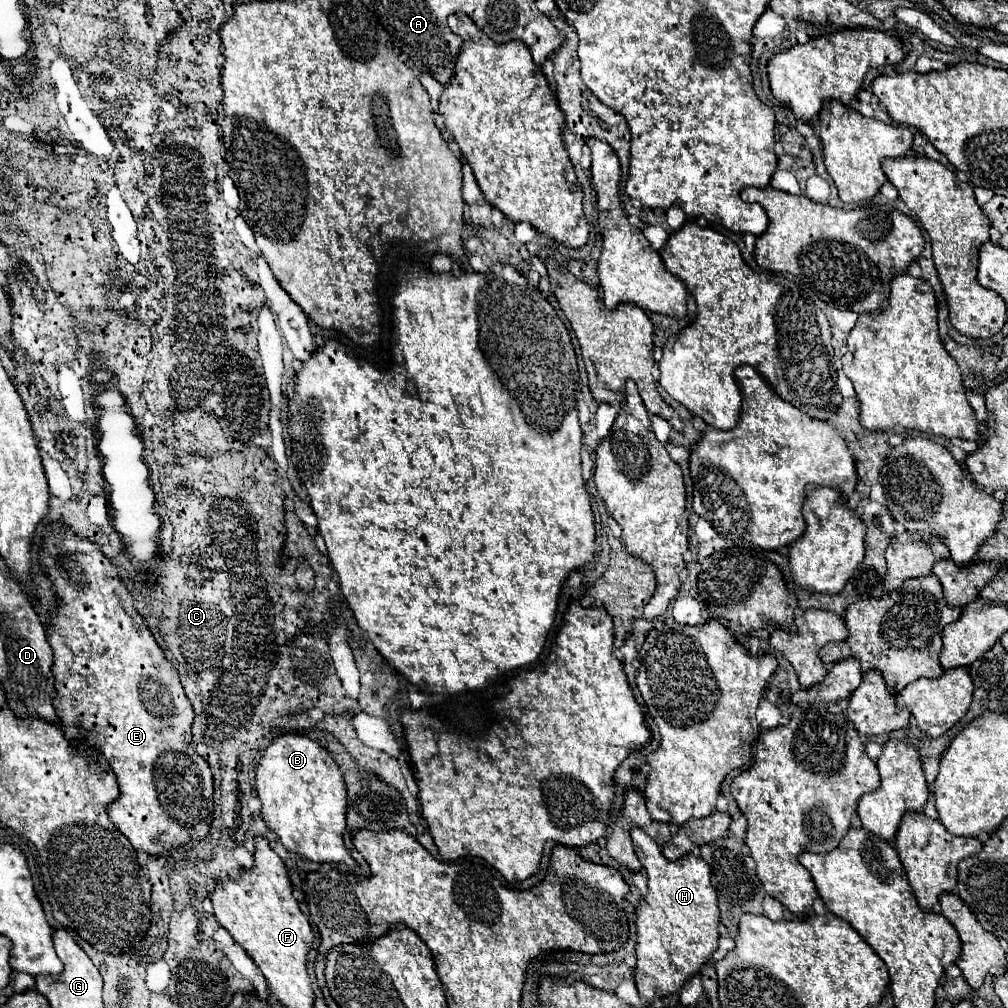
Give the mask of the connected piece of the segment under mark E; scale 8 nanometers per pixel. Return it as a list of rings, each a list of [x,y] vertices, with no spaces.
[[[49,526],[47,528],[47,534],[45,534],[45,540],[43,540],[45,548],[41,552],[41,558],[39,562],[43,564],[45,572],[49,574],[49,578],[53,580],[55,588],[57,588],[57,598],[61,602],[61,610],[57,612],[57,616],[49,622],[49,628],[47,628],[47,636],[49,636],[49,644],[53,648],[53,656],[55,656],[55,664],[53,664],[53,672],[55,672],[55,690],[57,690],[57,696],[55,696],[55,708],[59,712],[59,718],[61,718],[61,724],[63,724],[63,732],[67,736],[67,740],[79,748],[79,746],[85,746],[85,748],[95,748],[105,760],[107,764],[111,766],[111,770],[115,772],[117,776],[117,784],[119,784],[119,790],[121,790],[121,796],[119,800],[115,800],[109,808],[109,818],[111,822],[119,828],[119,832],[131,842],[131,846],[135,850],[141,850],[145,852],[147,856],[151,858],[161,858],[165,854],[171,854],[179,848],[185,848],[187,844],[191,842],[199,842],[199,840],[205,840],[205,834],[211,832],[211,822],[213,822],[213,774],[211,774],[211,768],[207,764],[207,760],[203,756],[197,754],[195,746],[193,746],[193,734],[191,734],[191,724],[193,724],[193,706],[191,702],[187,700],[185,692],[183,692],[183,686],[179,682],[179,672],[167,662],[167,658],[163,656],[161,648],[157,646],[157,642],[153,640],[145,620],[137,614],[135,606],[133,606],[133,600],[125,588],[125,584],[121,582],[119,574],[117,574],[117,568],[109,562],[109,558],[91,542],[83,540],[83,538],[77,538],[73,532],[65,532],[63,528],[57,528],[57,526]]]

